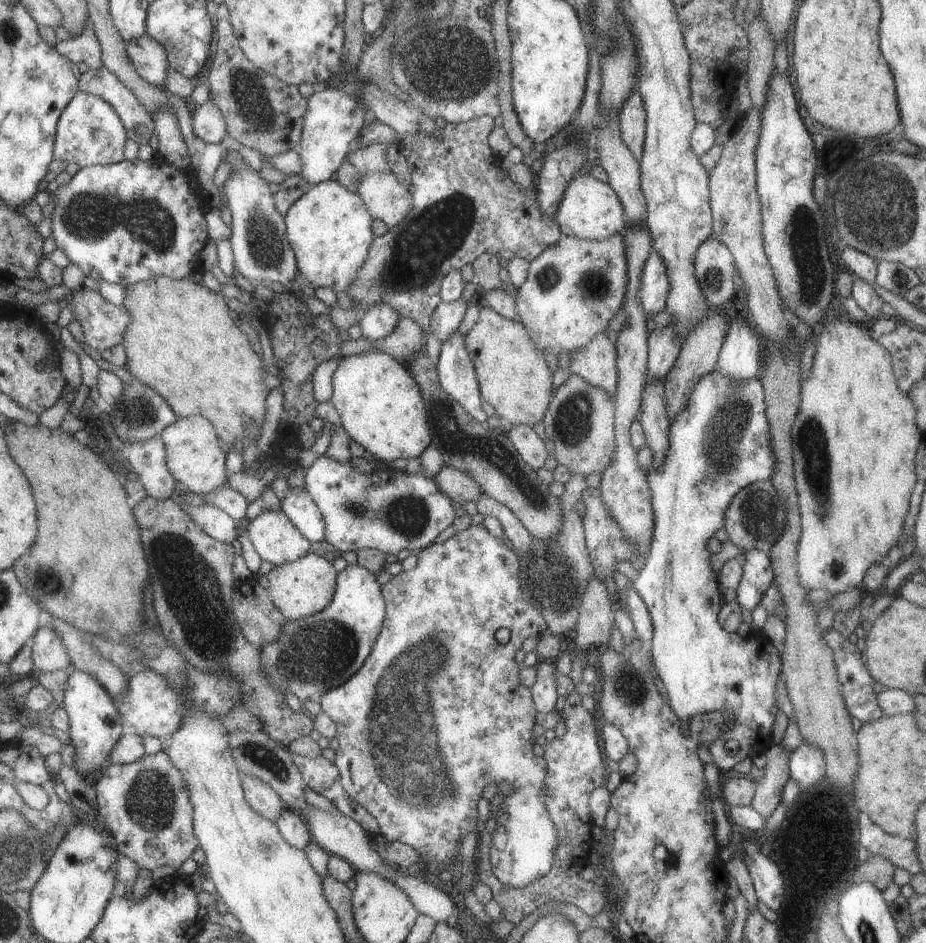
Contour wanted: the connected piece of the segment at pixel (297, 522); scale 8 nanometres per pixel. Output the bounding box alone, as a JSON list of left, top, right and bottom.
[280,486,325,542]

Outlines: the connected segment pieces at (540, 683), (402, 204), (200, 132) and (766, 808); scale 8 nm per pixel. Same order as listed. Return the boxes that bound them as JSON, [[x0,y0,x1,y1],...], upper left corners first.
[[531,661,558,712],[357,172,412,228],[192,100,227,144],[751,744,792,819]]

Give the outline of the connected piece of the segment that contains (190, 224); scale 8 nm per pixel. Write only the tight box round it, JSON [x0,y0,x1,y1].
[49,158,209,287]

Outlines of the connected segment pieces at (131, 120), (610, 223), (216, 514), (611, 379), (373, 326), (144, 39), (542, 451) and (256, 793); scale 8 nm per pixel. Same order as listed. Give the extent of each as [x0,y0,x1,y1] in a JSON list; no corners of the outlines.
[[79,64,155,145],[555,173,628,240],[180,503,238,543],[570,331,618,400],[358,304,399,341],[126,34,168,88],[506,425,548,470],[241,772,286,821]]

